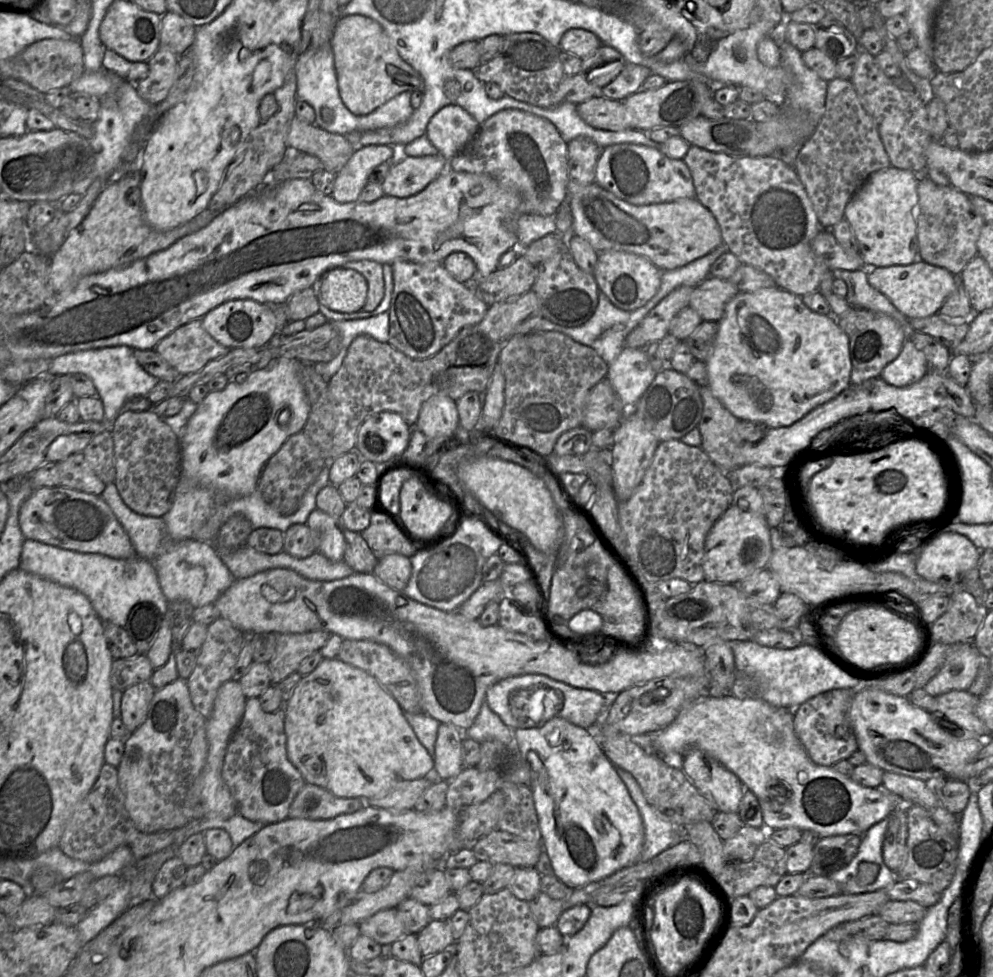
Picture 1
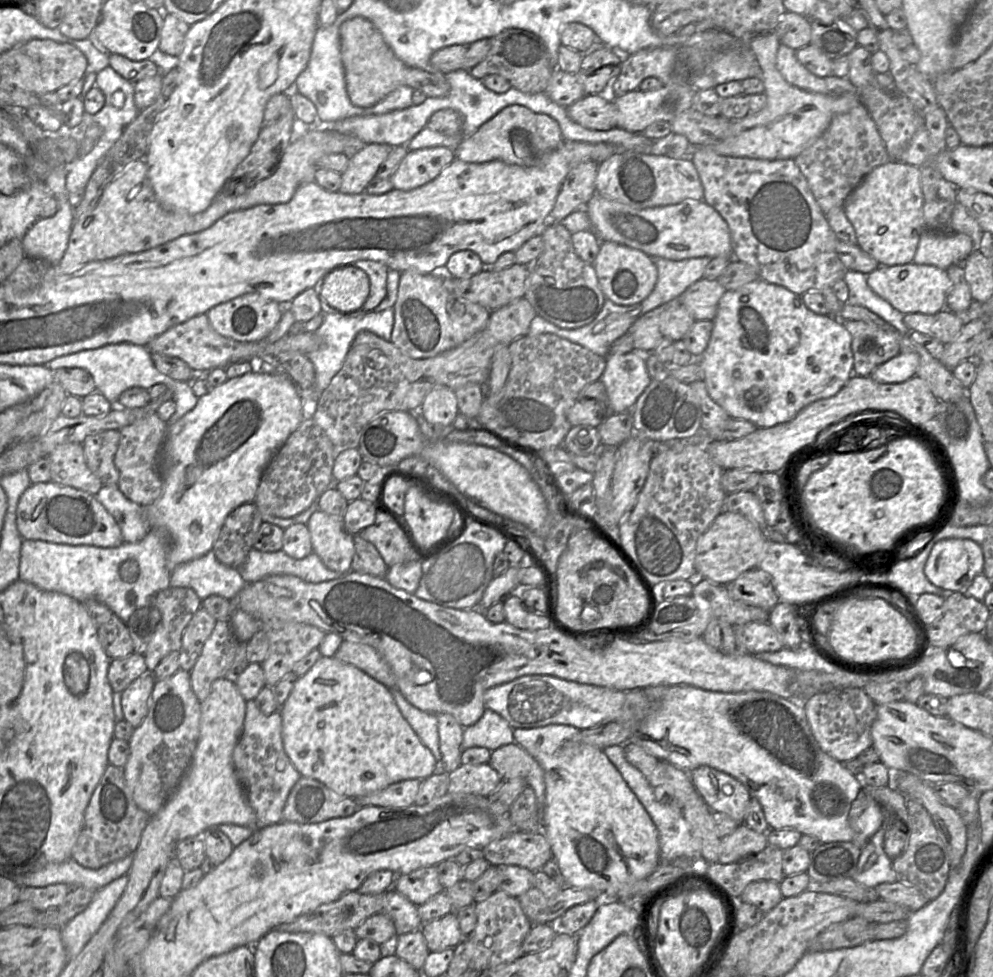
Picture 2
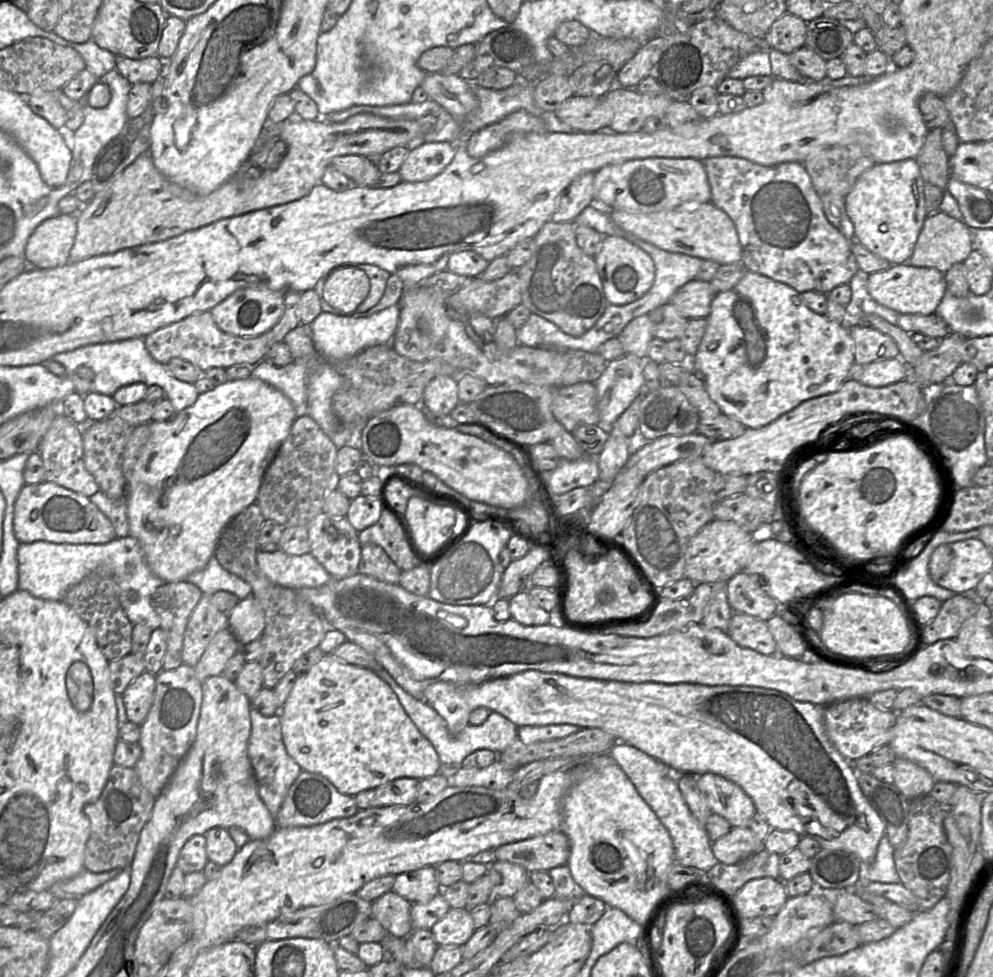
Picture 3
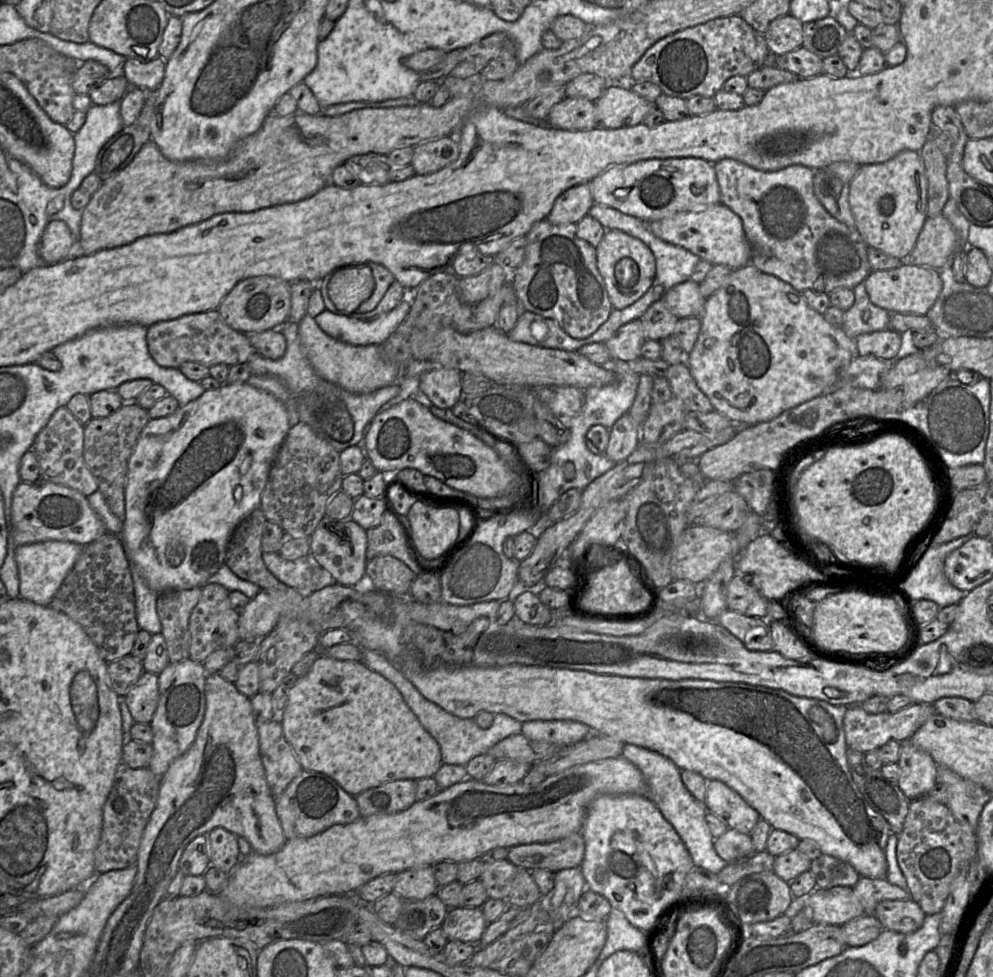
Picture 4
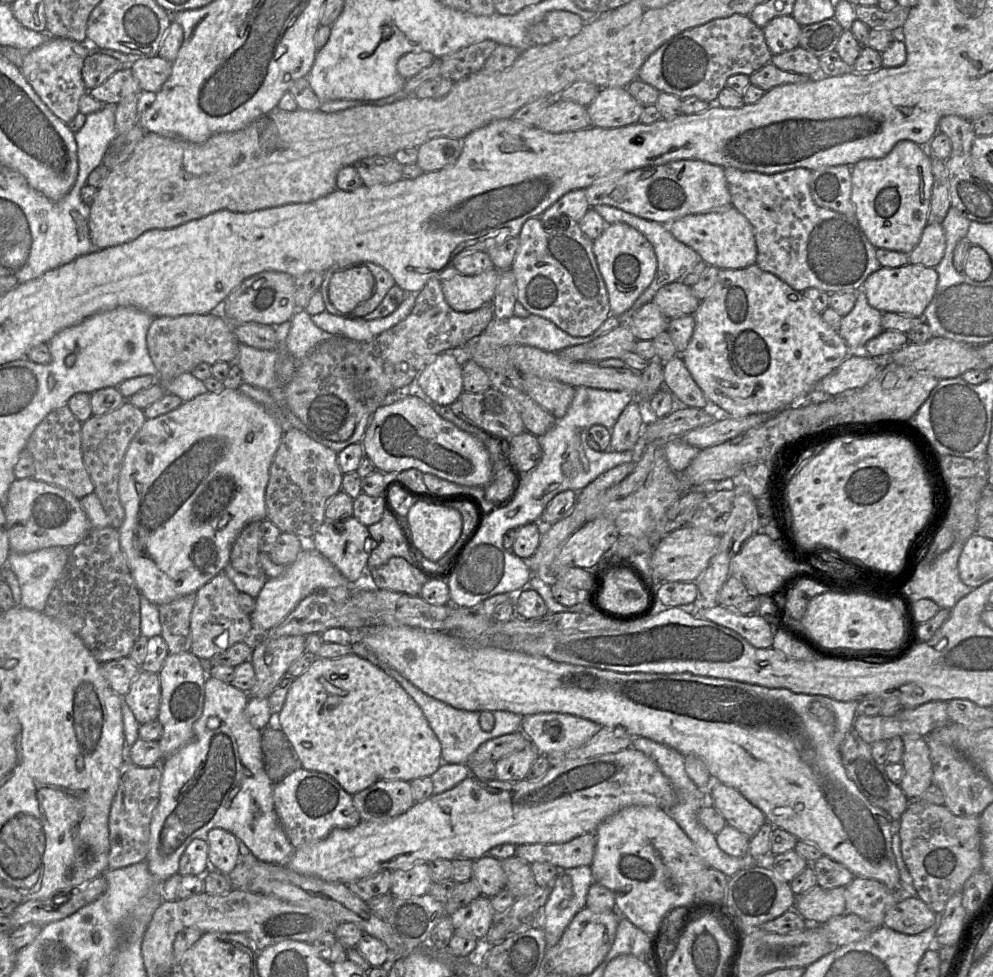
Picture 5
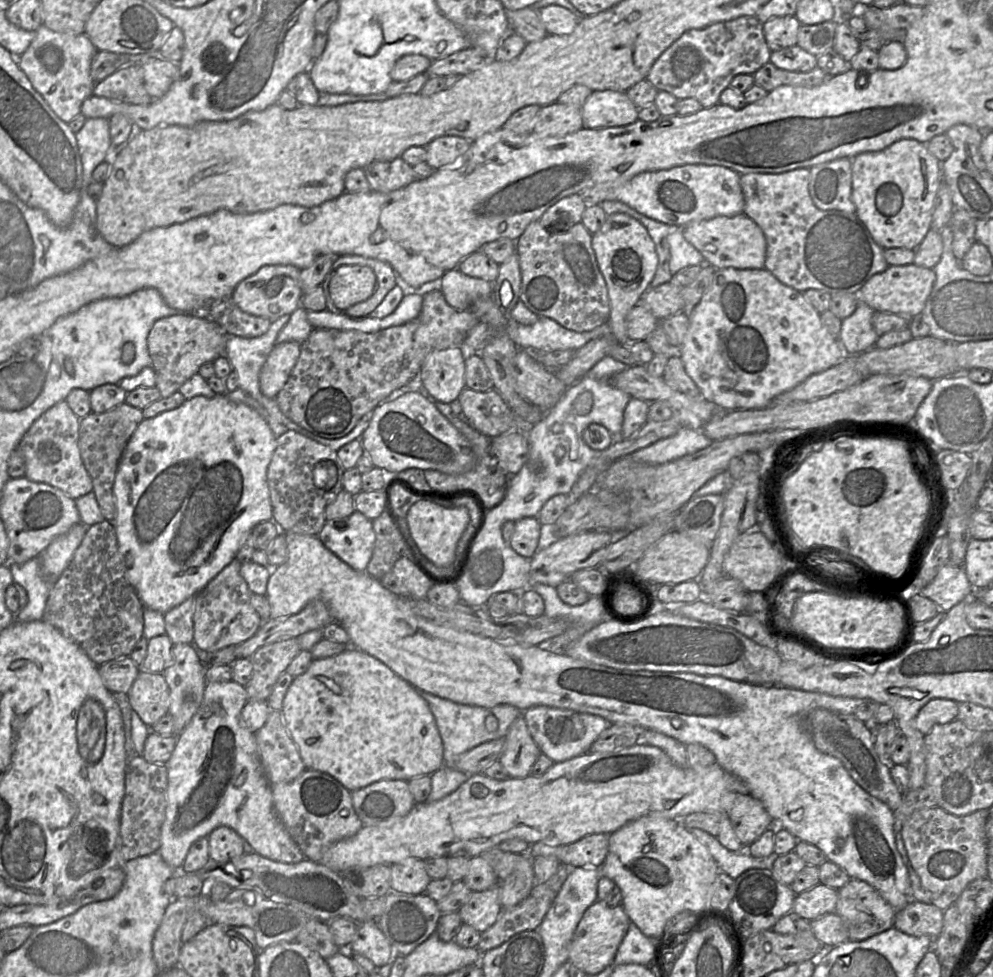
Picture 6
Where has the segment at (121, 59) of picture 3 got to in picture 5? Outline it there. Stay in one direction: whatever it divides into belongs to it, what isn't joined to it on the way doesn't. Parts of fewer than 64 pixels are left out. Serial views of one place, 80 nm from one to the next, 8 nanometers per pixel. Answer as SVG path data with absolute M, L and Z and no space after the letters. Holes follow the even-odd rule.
M156 55L151 58L138 58L129 67L141 93L157 93L171 74L172 62Z

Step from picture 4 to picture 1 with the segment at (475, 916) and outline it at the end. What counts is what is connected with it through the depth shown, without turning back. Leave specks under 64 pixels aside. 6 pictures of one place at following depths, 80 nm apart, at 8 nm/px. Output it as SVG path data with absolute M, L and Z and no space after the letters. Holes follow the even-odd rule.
M431 920L418 934L417 939L424 958L446 950L455 940L448 920Z

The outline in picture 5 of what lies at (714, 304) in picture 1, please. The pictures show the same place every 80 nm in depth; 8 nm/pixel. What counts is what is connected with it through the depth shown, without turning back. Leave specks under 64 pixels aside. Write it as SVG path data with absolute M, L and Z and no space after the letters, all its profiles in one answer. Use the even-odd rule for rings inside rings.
M680 281L663 286L652 301L670 320L693 315L701 302L693 294L691 287Z

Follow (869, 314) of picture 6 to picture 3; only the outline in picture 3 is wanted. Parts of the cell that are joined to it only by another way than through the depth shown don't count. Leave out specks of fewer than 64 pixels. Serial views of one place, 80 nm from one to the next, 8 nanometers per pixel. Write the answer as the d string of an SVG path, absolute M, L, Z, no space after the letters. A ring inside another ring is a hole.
M859 272L856 273L852 279L849 282L849 285L852 290L852 298L849 304L846 307L846 313L847 313L847 325L855 325L855 324L864 324L863 323L863 317L868 314L878 314L885 320L887 320L889 323L893 325L897 325L899 313L893 309L890 309L877 301L873 299L873 297L870 295L867 287L867 276L869 274L864 274Z

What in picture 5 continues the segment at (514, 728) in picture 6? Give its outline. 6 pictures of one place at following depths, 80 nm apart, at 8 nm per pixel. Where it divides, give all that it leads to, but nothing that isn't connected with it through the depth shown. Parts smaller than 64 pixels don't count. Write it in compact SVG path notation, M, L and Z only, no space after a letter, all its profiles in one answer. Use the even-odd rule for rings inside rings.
M533 745L507 755L497 762L495 779L499 781L519 782L525 779L530 767L540 753Z

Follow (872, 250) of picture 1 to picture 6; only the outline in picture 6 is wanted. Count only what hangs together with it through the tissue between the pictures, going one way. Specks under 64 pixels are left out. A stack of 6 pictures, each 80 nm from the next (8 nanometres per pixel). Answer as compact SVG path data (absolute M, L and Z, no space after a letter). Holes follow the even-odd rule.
M900 139L881 151L864 152L852 159L852 200L856 215L865 223L874 240L884 249L917 249L932 226L936 197L943 182L942 162L916 139Z

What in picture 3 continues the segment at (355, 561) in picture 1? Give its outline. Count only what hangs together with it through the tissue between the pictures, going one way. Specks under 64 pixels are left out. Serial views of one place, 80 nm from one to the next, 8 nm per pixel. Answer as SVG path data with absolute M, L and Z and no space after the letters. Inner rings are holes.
M375 544L361 546L358 570L360 574L389 584L398 584L402 573L384 549Z

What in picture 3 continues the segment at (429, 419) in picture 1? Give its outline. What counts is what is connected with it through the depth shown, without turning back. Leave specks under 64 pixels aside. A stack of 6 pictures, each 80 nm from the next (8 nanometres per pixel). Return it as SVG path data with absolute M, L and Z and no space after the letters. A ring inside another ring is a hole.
M436 376L424 390L423 404L435 415L450 415L459 402L457 377Z

